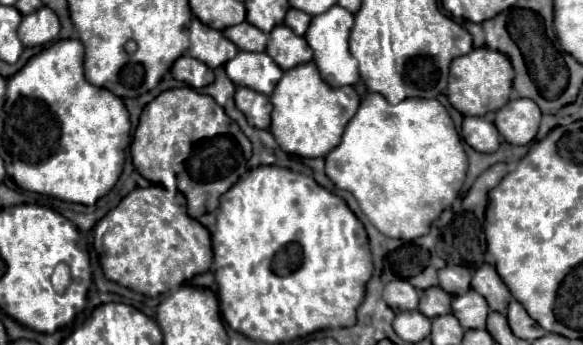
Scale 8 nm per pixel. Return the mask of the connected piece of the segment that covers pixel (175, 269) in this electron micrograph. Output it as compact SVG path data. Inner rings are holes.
M159 185L133 189L94 227L94 249L107 279L147 297L181 287L185 281L209 271L213 249L209 231L187 215L185 196Z

